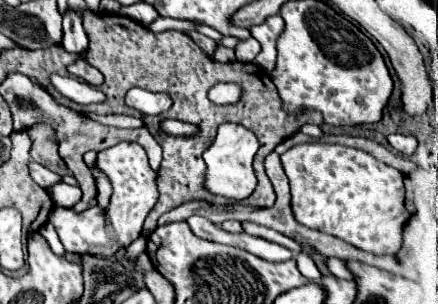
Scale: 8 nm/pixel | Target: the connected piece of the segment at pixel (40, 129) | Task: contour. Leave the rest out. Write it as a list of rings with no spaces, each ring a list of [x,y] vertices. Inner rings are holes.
[[[36,123],[28,129],[28,135],[32,139],[32,149],[30,149],[32,159],[44,165],[46,169],[52,169],[58,175],[68,175],[66,165],[58,157],[58,145],[54,139],[54,131],[46,123]]]

